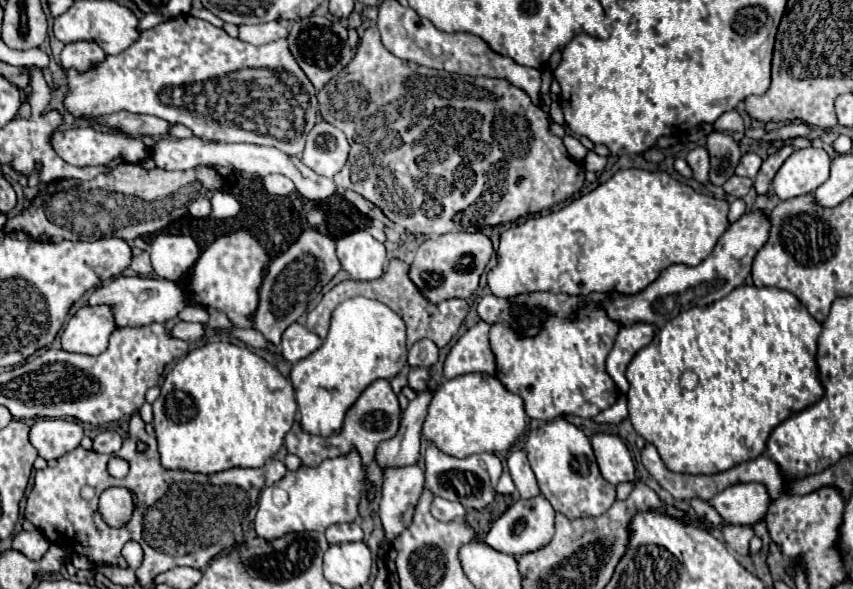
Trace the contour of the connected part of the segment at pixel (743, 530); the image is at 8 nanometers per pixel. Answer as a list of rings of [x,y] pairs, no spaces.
[[[730,525],[730,527],[724,527],[720,535],[722,535],[722,539],[726,541],[726,545],[730,549],[734,549],[740,555],[748,555],[748,545],[750,545],[750,539],[754,537],[754,533],[752,533],[750,527]]]

